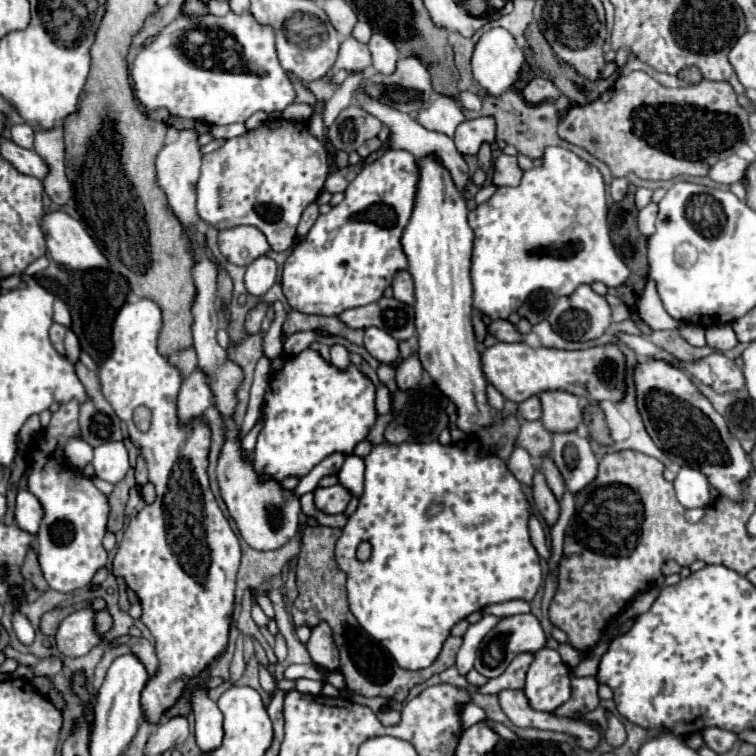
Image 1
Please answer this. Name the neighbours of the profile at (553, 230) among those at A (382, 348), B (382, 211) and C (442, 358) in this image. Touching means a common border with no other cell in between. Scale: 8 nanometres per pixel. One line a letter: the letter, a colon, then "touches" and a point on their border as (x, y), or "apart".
A: apart
B: apart
C: touches (470, 260)

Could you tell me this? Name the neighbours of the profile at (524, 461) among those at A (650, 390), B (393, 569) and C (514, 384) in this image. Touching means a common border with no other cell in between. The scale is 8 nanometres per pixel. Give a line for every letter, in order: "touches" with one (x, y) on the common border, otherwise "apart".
A: apart
B: touches (514, 475)
C: apart

